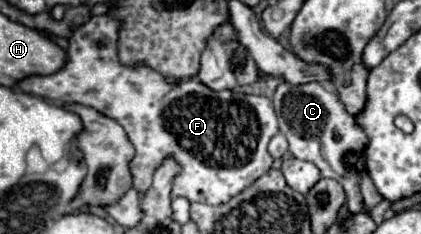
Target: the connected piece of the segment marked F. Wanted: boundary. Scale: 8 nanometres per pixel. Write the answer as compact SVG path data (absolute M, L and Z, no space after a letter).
M94 16L90 18L84 26L78 26L70 38L70 48L68 48L68 62L66 66L56 72L56 74L50 74L50 76L32 76L32 78L24 78L22 82L18 82L18 90L26 92L26 94L34 94L34 96L40 96L40 98L46 98L50 102L56 102L56 104L82 104L82 106L90 106L94 110L98 110L100 114L116 120L128 134L128 140L132 142L136 154L130 162L130 172L132 172L132 186L138 190L138 192L146 192L148 186L152 184L152 174L158 166L164 164L164 160L168 158L174 158L180 166L182 166L182 172L176 174L174 182L172 182L172 198L178 198L178 196L184 196L188 198L190 202L206 202L206 204L224 204L228 202L230 198L234 198L238 192L242 192L244 188L248 188L252 182L256 182L262 174L266 174L272 164L274 164L274 158L270 156L268 152L268 142L272 140L272 136L278 132L278 120L276 120L276 114L272 110L272 102L266 98L266 96L256 96L256 94L242 94L242 92L234 92L234 90L222 90L222 92L216 92L212 88L208 88L206 84L202 84L198 78L194 80L182 80L178 84L168 84L160 74L156 74L152 68L128 68L128 66L122 66L118 62L118 50L116 50L116 40L118 40L118 22L110 16Z

